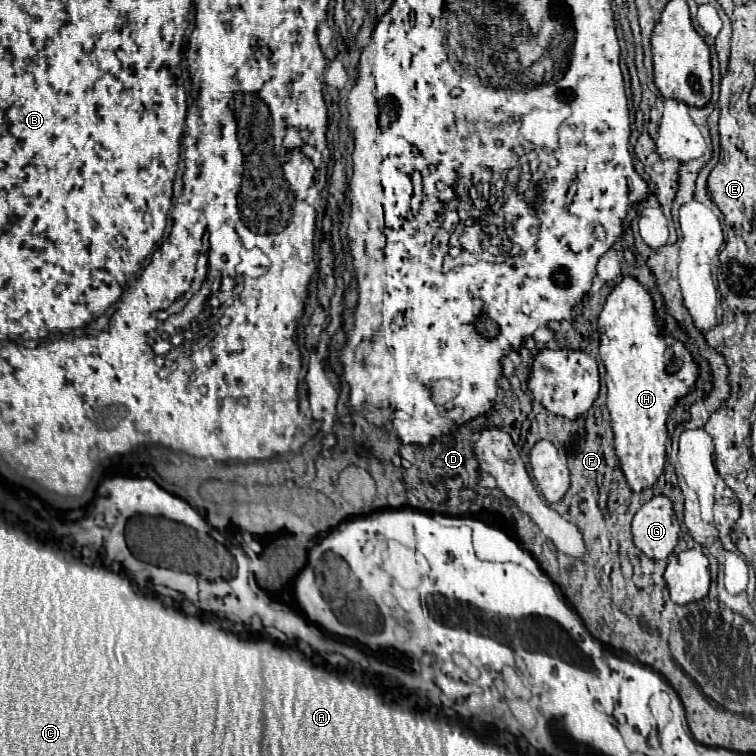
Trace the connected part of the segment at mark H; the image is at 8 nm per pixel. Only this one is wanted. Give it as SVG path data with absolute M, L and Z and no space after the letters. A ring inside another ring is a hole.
M632 276L622 278L606 298L598 316L598 332L600 358L606 366L606 406L612 418L616 454L628 486L640 492L650 488L664 472L666 422L676 402L694 390L700 366L684 342L666 334L662 320L654 312L654 298Z

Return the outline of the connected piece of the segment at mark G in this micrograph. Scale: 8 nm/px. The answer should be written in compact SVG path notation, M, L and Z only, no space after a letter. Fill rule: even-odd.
M658 494L648 500L632 520L634 544L652 560L668 558L678 542L680 524L676 520L672 502Z

